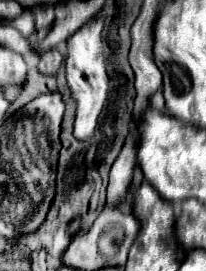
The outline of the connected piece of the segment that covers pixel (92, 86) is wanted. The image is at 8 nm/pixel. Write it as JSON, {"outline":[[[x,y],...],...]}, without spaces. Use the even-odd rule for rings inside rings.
{"outline":[[[92,19],[66,41],[66,45],[68,45],[66,77],[68,77],[68,85],[72,89],[72,95],[78,103],[76,121],[74,121],[74,135],[78,139],[88,139],[94,133],[98,115],[100,115],[100,111],[106,103],[106,97],[108,97],[108,87],[110,87],[110,79],[108,79],[108,71],[106,71],[108,45],[102,41],[102,29],[104,29],[104,21]]]}

